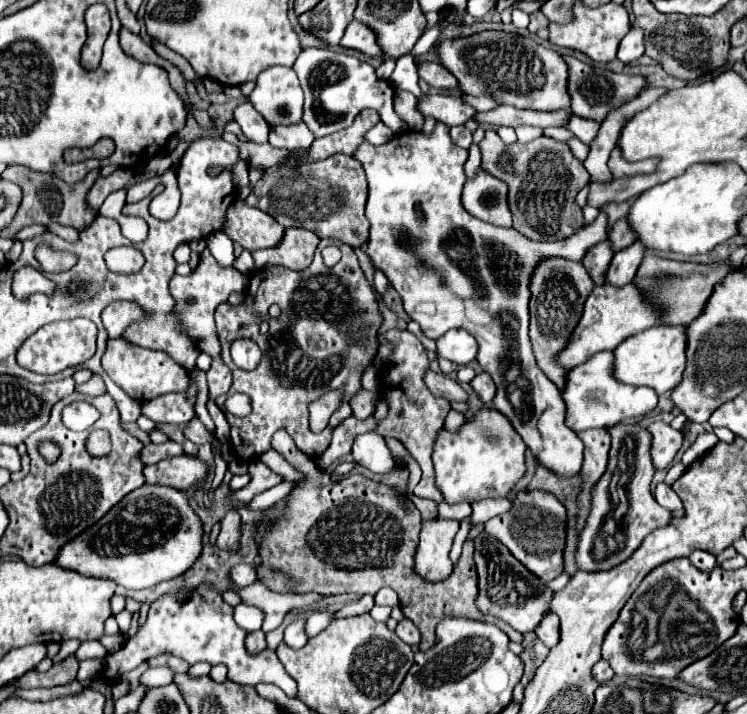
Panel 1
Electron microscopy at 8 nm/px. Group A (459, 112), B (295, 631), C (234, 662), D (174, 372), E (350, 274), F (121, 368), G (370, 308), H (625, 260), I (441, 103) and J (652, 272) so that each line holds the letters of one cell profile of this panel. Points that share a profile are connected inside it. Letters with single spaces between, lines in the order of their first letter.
A I
B
C
D F
E G
H
J

